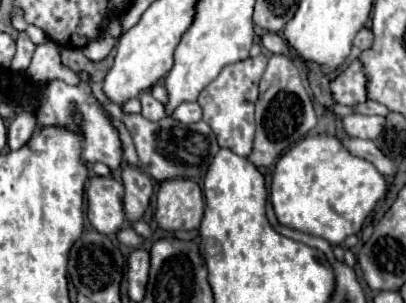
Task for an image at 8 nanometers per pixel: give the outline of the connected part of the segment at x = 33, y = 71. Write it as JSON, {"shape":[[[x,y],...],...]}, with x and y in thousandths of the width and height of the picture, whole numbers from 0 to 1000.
{"shape":[[[108,139],[89,158],[84,191],[64,231],[64,251],[89,277],[108,277],[128,257],[153,257],[163,277],[177,277],[177,284],[197,277],[192,244],[153,218],[148,172],[128,139]]]}

